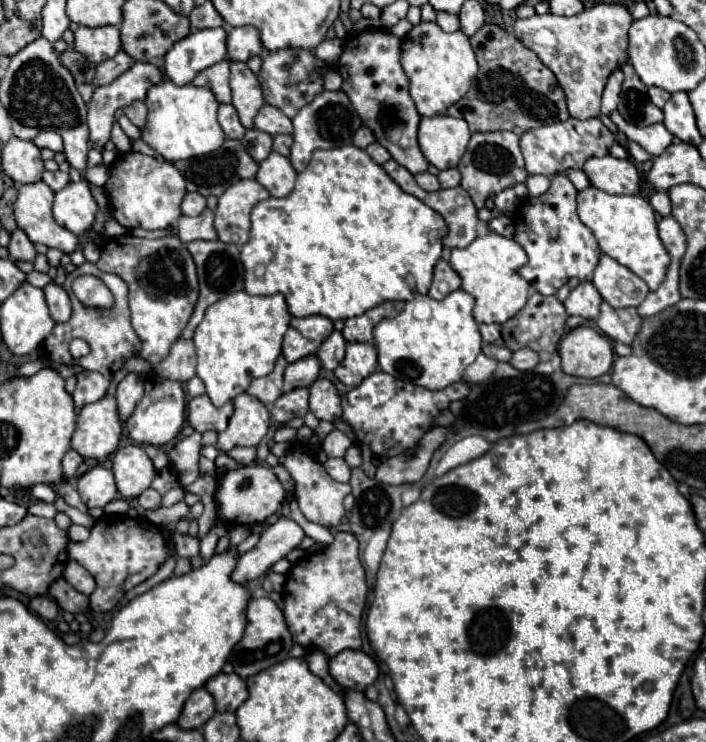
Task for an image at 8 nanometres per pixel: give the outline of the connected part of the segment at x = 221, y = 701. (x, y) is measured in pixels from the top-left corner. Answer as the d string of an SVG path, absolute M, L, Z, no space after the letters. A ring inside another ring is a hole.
M220 672L206 682L206 690L212 694L216 702L216 712L236 712L236 708L248 698L248 688L238 674Z

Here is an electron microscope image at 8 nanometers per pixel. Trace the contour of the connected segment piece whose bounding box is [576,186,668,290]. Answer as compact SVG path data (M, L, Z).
M588 186L578 192L576 202L578 202L578 216L594 232L600 250L610 258L614 258L616 262L620 262L622 266L630 268L636 276L640 276L650 290L656 290L656 286L660 286L660 282L664 280L664 266L668 266L668 252L660 242L654 210L648 204L648 200L644 200L638 194L612 196L594 186Z

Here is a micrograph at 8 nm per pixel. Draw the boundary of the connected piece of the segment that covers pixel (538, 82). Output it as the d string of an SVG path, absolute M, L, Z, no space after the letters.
M484 24L470 38L470 44L476 52L480 70L466 98L452 104L448 110L450 116L464 118L470 124L470 132L510 130L520 136L530 128L564 122L570 118L566 98L556 76L514 34L494 24Z

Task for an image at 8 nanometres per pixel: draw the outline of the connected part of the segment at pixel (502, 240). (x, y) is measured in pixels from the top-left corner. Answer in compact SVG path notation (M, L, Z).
M488 232L484 236L478 236L470 246L466 248L454 248L450 256L450 266L460 274L462 278L462 290L472 294L476 298L474 306L474 320L478 324L504 324L514 314L518 314L526 300L528 300L528 282L516 274L516 268L524 266L526 262L524 250L520 250L520 244L516 244L512 238L500 236L496 232Z

